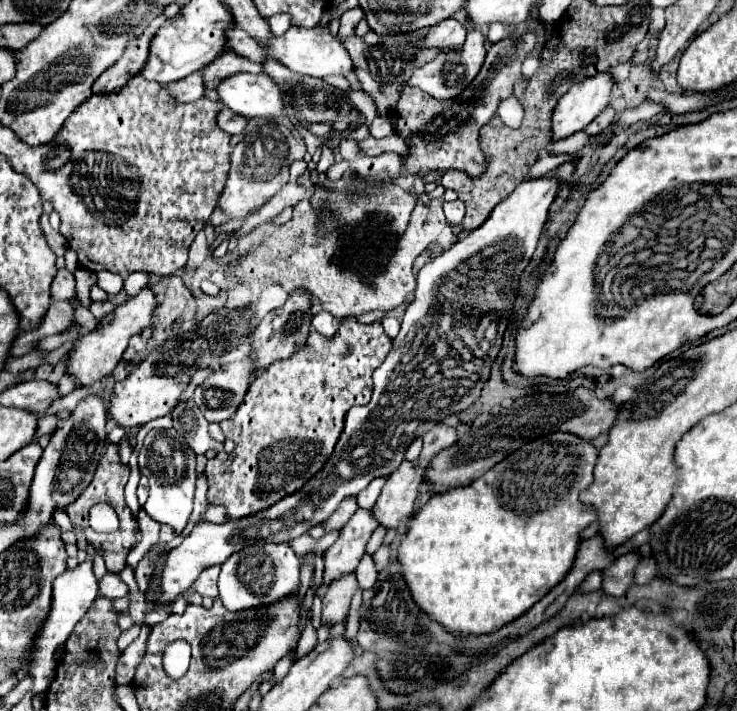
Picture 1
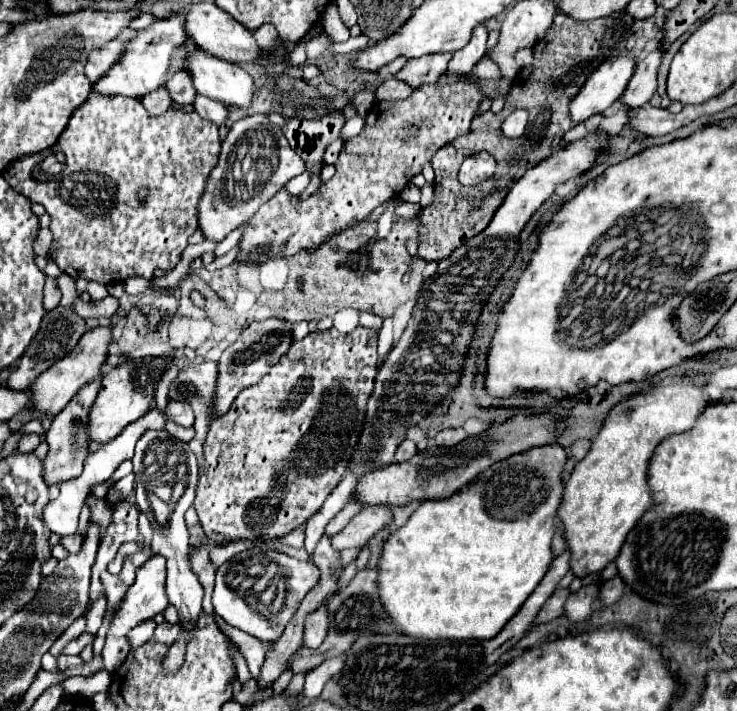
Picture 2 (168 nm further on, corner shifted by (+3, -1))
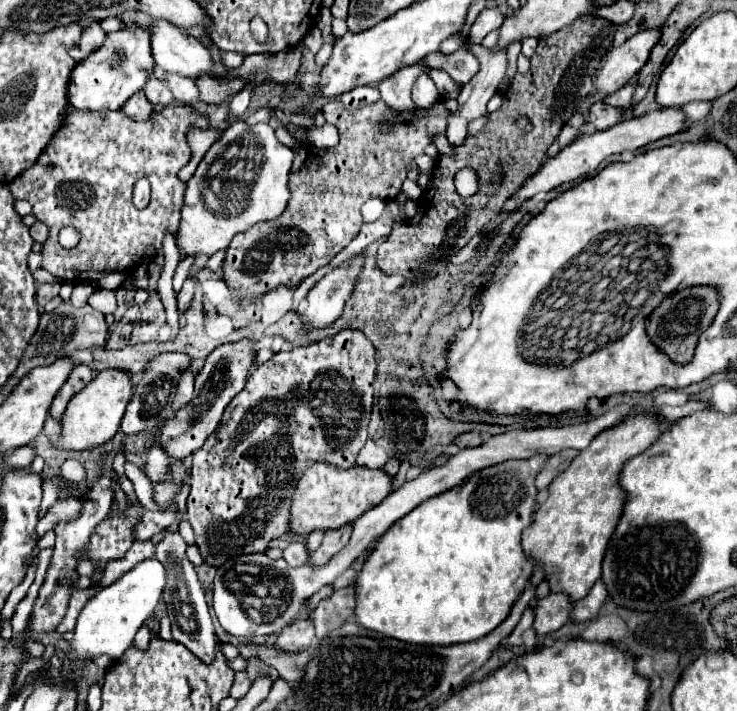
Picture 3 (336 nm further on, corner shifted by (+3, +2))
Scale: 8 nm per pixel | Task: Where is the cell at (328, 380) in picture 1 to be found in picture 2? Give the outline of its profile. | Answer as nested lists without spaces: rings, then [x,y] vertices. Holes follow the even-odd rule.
[[[330,328],[324,332],[310,332],[306,338],[296,340],[292,344],[292,348],[288,350],[288,354],[284,354],[258,384],[242,390],[226,414],[212,420],[210,432],[206,436],[206,442],[204,442],[204,458],[208,464],[208,472],[200,476],[200,482],[196,488],[196,500],[194,500],[194,508],[198,512],[200,524],[202,524],[204,532],[208,534],[210,542],[226,544],[232,540],[256,540],[256,538],[266,538],[266,542],[268,542],[268,540],[286,536],[290,530],[294,530],[296,526],[300,526],[302,522],[306,522],[312,514],[316,514],[320,510],[326,496],[342,480],[346,464],[354,452],[356,442],[358,442],[362,422],[364,422],[366,400],[372,394],[372,382],[374,382],[374,374],[378,368],[376,348],[378,348],[378,336],[370,328],[356,328],[350,334],[340,334],[336,328]]]

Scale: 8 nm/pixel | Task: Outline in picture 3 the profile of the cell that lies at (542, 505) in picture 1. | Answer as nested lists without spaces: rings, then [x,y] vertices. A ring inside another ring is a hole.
[[[534,455],[530,459],[520,459],[520,461],[504,461],[498,463],[494,467],[486,467],[474,475],[470,475],[466,479],[466,483],[452,487],[450,491],[444,491],[428,501],[424,501],[422,505],[418,505],[418,509],[410,511],[406,517],[402,517],[402,521],[396,521],[374,545],[372,555],[366,557],[366,563],[356,579],[356,607],[354,607],[354,615],[356,621],[366,627],[372,629],[376,633],[382,633],[384,637],[394,637],[398,641],[408,641],[410,645],[456,645],[456,643],[470,643],[476,639],[482,639],[486,633],[490,633],[492,629],[496,629],[510,613],[514,601],[520,597],[520,593],[524,591],[524,587],[528,585],[528,579],[532,575],[534,563],[532,559],[526,559],[526,553],[522,551],[520,545],[520,535],[522,531],[530,525],[530,517],[532,517],[532,507],[536,505],[536,495],[538,489],[534,485],[534,479],[538,475],[538,471],[542,469],[542,465],[546,463],[546,455]]]

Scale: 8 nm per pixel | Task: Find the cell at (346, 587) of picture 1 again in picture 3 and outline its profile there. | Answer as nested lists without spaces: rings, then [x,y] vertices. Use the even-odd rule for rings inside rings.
[[[298,619],[286,625],[282,633],[278,635],[274,647],[284,653],[300,653],[302,649],[308,649],[314,643],[314,623],[312,619]]]

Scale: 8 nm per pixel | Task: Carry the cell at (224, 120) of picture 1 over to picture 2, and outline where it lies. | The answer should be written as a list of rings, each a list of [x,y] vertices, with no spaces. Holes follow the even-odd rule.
[[[196,96],[194,108],[202,118],[214,122],[216,126],[222,126],[226,122],[226,118],[228,118],[228,108],[224,104],[220,104],[220,102],[216,102],[216,100],[206,98],[206,96]]]

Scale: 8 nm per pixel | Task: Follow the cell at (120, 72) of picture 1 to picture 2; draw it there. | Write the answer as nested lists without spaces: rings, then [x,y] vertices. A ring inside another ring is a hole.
[[[128,28],[122,34],[118,34],[114,40],[110,40],[110,44],[90,52],[88,64],[86,64],[86,76],[92,84],[94,80],[100,80],[102,74],[106,74],[114,64],[118,64],[118,56],[122,56],[122,46],[126,46],[134,36],[136,36],[136,30]]]

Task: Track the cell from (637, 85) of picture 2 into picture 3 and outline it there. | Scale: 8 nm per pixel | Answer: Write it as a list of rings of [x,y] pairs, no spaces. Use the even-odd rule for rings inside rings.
[[[632,79],[628,85],[624,85],[622,89],[618,89],[616,93],[612,93],[612,95],[606,95],[606,97],[602,99],[602,103],[606,103],[606,105],[612,105],[612,107],[626,107],[626,105],[630,103],[630,99],[632,99],[632,93],[634,93],[634,89],[636,89],[636,85],[634,85],[634,79]]]

